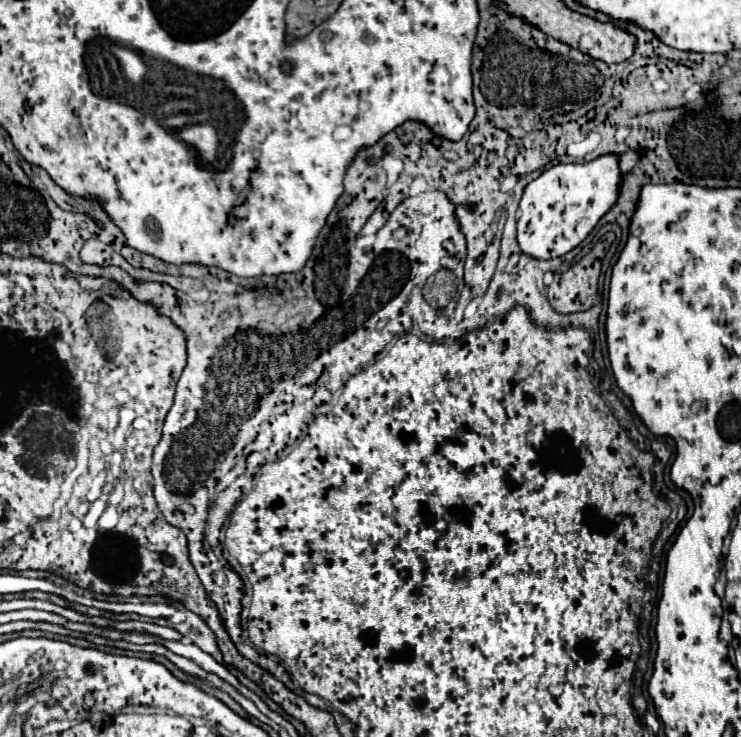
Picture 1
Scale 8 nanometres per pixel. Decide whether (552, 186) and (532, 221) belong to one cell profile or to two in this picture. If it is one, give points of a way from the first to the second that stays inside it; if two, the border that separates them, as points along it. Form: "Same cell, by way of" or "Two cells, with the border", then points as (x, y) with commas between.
Same cell, by way of (542, 207), (547, 220), (537, 225)

